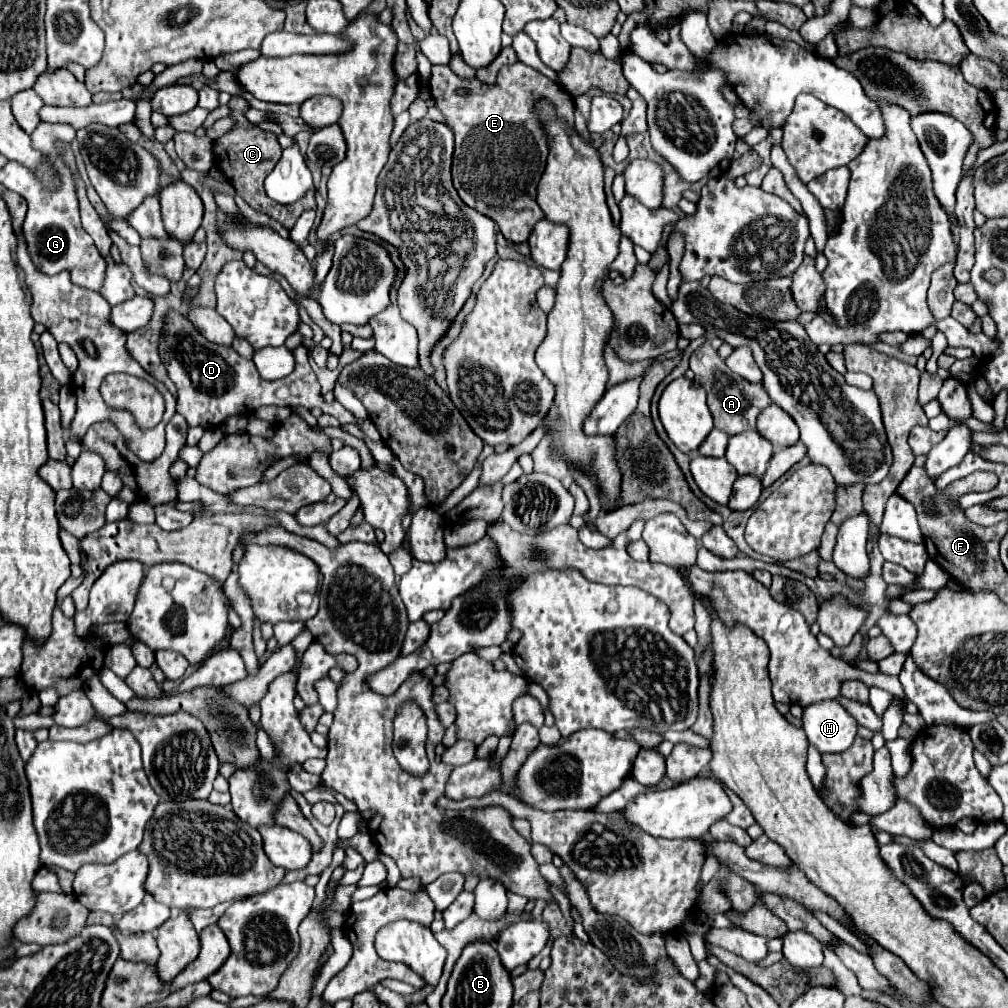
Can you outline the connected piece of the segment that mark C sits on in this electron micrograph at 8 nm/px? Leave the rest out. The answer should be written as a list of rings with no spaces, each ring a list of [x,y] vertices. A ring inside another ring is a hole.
[[[231,96],[231,100],[229,100],[227,106],[231,110],[229,118],[235,124],[233,124],[233,128],[227,134],[223,134],[221,138],[217,138],[213,142],[213,162],[215,162],[215,166],[219,168],[219,172],[223,172],[223,176],[227,176],[227,180],[233,184],[233,188],[237,190],[237,194],[251,208],[255,208],[257,212],[267,214],[271,220],[277,220],[287,230],[291,230],[295,226],[295,222],[297,222],[297,218],[299,218],[301,212],[305,212],[307,209],[316,209],[315,188],[313,188],[314,192],[308,192],[304,200],[295,202],[295,204],[287,204],[285,206],[285,204],[269,200],[267,194],[265,194],[265,190],[263,190],[263,180],[275,168],[275,164],[279,162],[283,148],[279,146],[277,136],[273,132],[265,132],[257,124],[253,124],[253,122],[249,122],[245,118],[245,112],[249,110],[249,102],[243,96]]]

